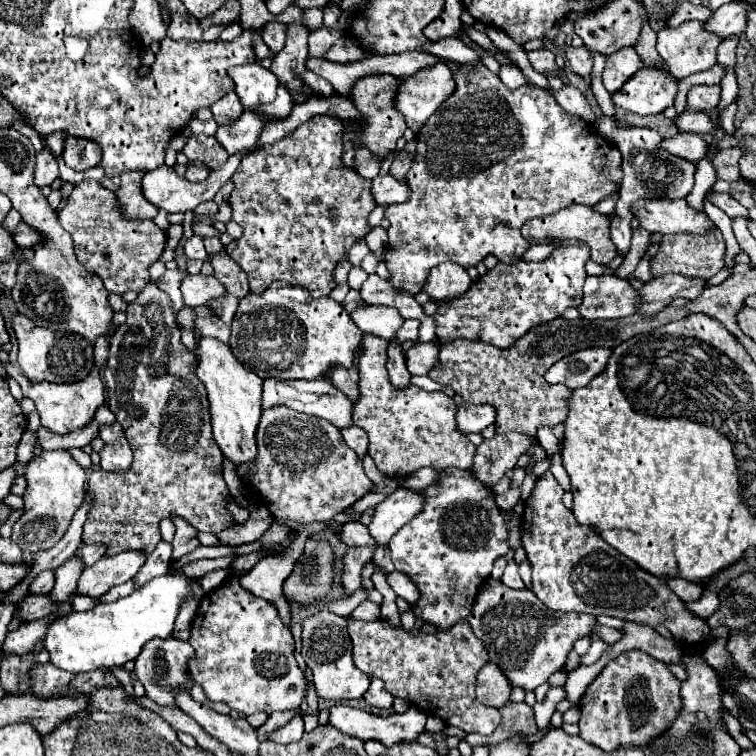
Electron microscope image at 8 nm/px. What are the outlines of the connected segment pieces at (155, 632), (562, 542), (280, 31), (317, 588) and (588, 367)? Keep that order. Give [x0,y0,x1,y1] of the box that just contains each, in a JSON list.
[[42,573,192,673],[520,471,710,643],[262,21,286,53],[284,539,332,605],[544,347,612,389]]

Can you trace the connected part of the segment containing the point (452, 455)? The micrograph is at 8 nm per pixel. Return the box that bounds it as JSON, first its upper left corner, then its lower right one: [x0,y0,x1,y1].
[352,333,476,477]

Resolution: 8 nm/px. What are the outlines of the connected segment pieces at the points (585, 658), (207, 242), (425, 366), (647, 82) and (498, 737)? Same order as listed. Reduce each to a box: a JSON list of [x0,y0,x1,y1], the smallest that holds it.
[[581,637,609,666],[202,237,226,255],[406,341,438,375],[612,69,678,115],[480,703,538,745]]

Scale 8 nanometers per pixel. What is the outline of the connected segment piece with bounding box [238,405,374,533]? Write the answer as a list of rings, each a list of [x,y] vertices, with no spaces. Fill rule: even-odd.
[[[276,405],[264,409],[256,441],[258,459],[240,465],[238,475],[244,481],[248,481],[250,475],[250,487],[256,489],[256,499],[276,517],[298,523],[324,521],[338,533],[340,525],[334,523],[334,515],[374,489],[374,483],[364,475],[360,457],[342,441],[340,429],[324,419]]]

